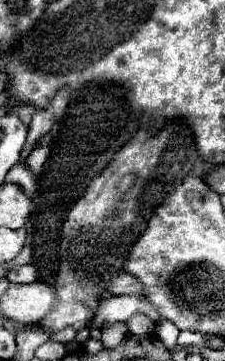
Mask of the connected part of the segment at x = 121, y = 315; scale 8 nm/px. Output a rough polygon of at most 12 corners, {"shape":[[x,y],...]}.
{"shape":[[140,295],[102,299],[90,325],[128,321],[136,313],[162,317]]}

